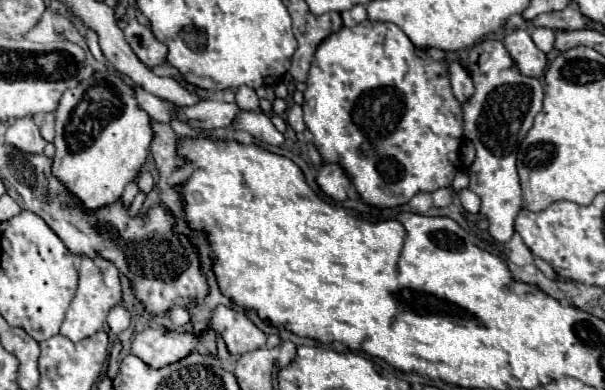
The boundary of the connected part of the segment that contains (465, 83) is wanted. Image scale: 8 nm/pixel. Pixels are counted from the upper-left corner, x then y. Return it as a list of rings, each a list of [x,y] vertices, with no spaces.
[[[450,64],[450,82],[452,82],[452,90],[458,102],[466,102],[466,98],[474,94],[474,82],[460,64]]]

